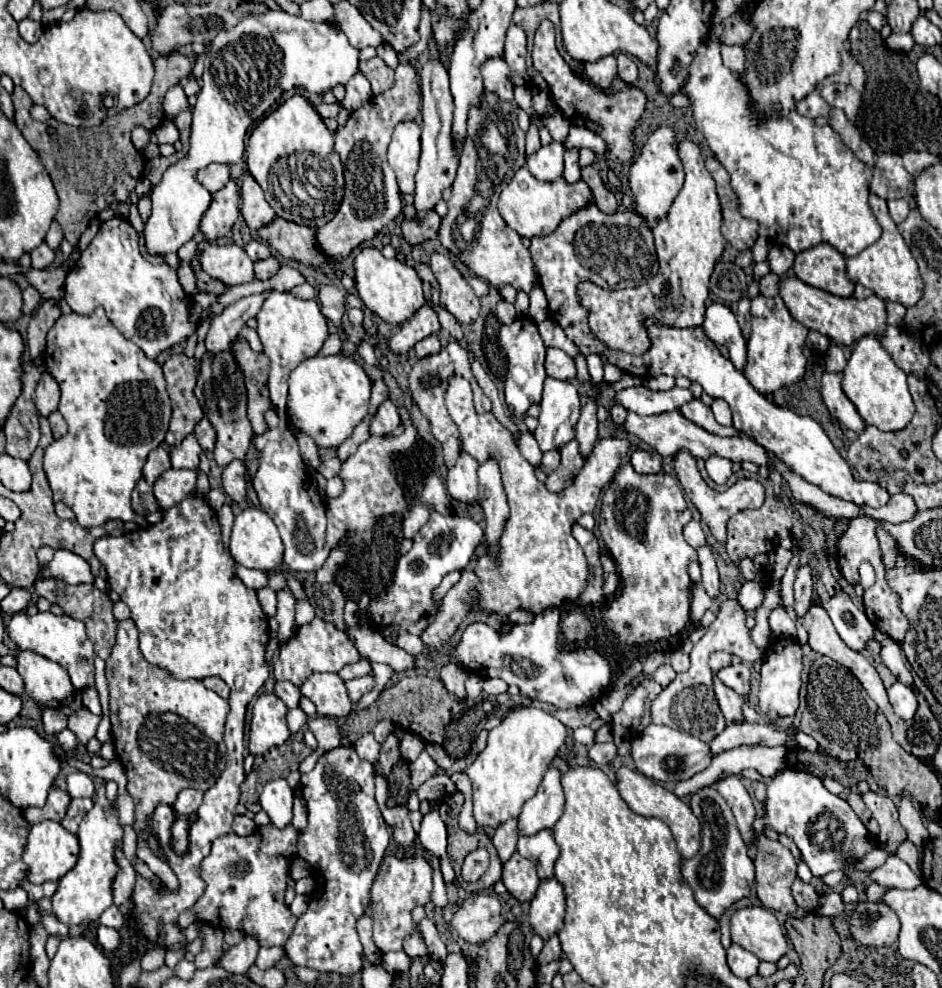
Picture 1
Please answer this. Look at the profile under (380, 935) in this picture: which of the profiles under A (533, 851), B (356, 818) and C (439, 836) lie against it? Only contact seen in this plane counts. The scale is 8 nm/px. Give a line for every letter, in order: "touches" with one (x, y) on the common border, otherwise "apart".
A: apart
B: touches (372, 883)
C: touches (424, 853)

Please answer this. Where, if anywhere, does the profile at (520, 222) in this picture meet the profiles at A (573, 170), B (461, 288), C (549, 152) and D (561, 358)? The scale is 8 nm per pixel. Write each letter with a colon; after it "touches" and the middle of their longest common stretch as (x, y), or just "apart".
A: touches (569, 182)
B: apart
C: touches (538, 179)
D: apart

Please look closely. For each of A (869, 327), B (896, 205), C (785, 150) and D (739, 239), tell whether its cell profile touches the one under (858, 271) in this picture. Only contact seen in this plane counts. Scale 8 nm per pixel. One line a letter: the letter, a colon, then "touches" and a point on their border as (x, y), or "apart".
A: touches (878, 296)
B: touches (888, 213)
C: touches (877, 223)
D: apart

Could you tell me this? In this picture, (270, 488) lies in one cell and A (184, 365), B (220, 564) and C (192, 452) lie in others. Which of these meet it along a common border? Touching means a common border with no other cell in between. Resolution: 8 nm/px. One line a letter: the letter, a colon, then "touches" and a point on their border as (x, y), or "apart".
A: apart
B: apart
C: apart

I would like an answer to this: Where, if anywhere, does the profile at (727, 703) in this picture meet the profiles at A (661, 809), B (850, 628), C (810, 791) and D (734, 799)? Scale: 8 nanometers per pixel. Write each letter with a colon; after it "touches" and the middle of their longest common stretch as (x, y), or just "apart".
A: apart
B: apart
C: apart
D: apart

